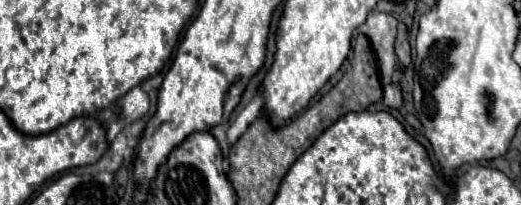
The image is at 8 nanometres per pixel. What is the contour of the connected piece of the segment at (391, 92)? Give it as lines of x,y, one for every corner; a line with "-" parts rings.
388,84
382,88
384,92
384,104
388,108
400,108
402,106
402,88
400,84

